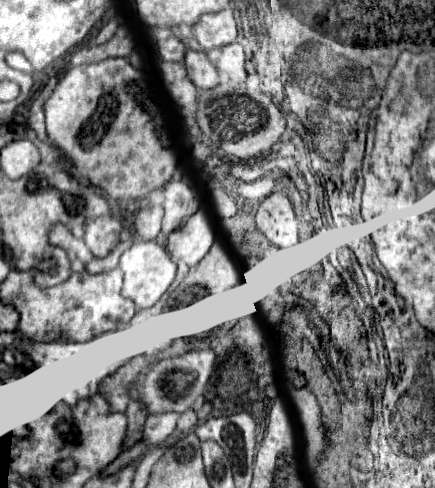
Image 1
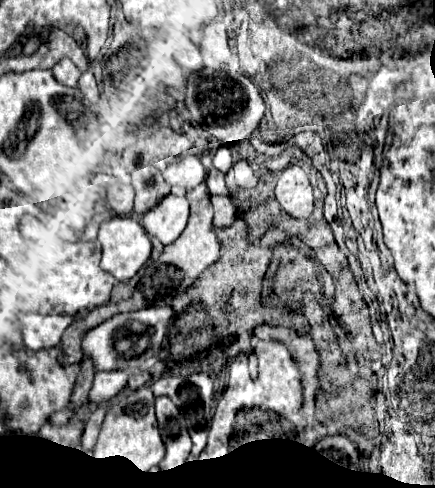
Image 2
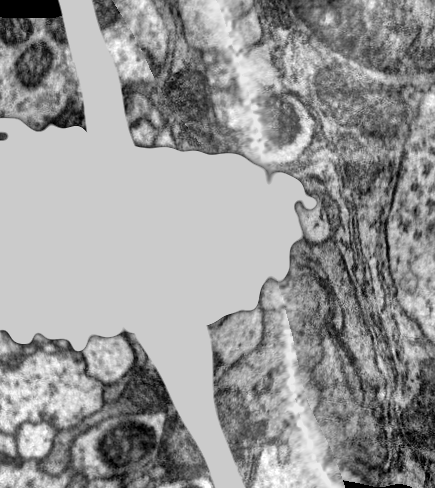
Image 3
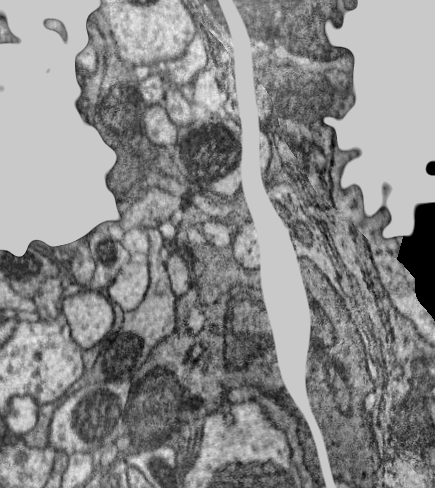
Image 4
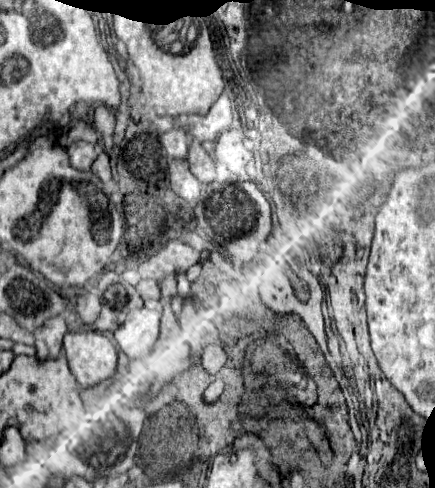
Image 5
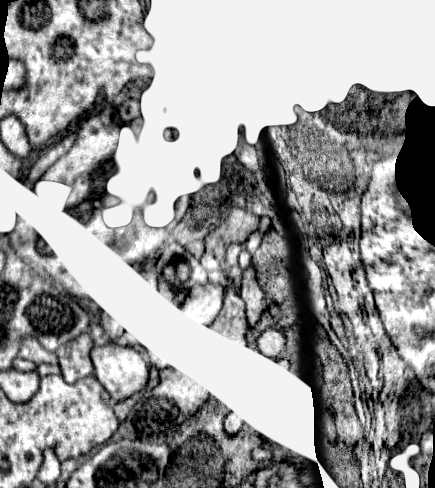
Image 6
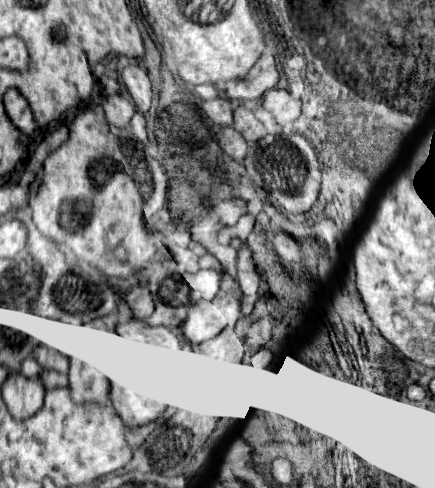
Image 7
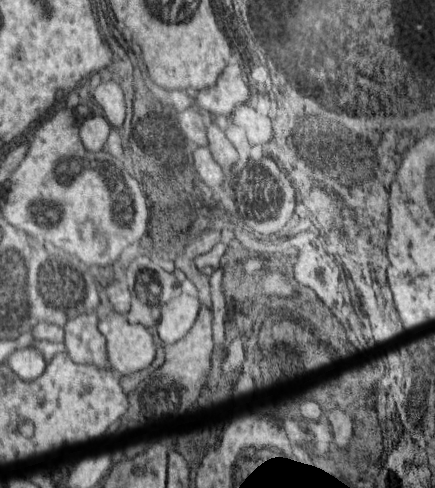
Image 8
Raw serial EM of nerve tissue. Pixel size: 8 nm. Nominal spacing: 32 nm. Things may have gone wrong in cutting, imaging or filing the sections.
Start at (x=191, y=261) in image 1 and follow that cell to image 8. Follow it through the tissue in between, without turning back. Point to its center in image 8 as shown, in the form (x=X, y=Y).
(x=178, y=318)

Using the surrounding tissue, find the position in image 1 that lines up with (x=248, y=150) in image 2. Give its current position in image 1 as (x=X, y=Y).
(x=224, y=179)

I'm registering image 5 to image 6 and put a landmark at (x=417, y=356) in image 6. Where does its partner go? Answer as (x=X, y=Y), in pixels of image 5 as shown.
(x=406, y=382)

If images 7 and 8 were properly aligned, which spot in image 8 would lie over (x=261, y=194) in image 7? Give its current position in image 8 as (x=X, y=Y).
(x=235, y=222)

